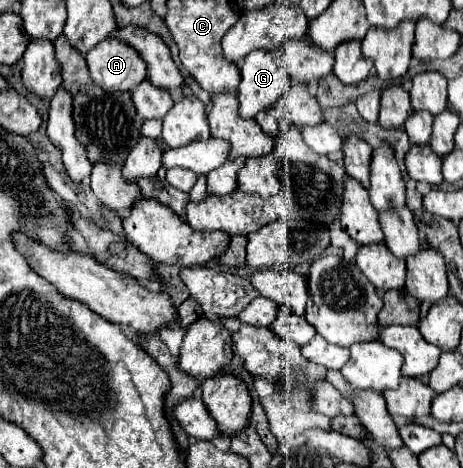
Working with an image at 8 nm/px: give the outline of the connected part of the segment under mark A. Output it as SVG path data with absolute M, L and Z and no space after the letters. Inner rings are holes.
M106 37L86 55L96 85L108 91L132 91L146 79L146 63L140 53L120 39Z

